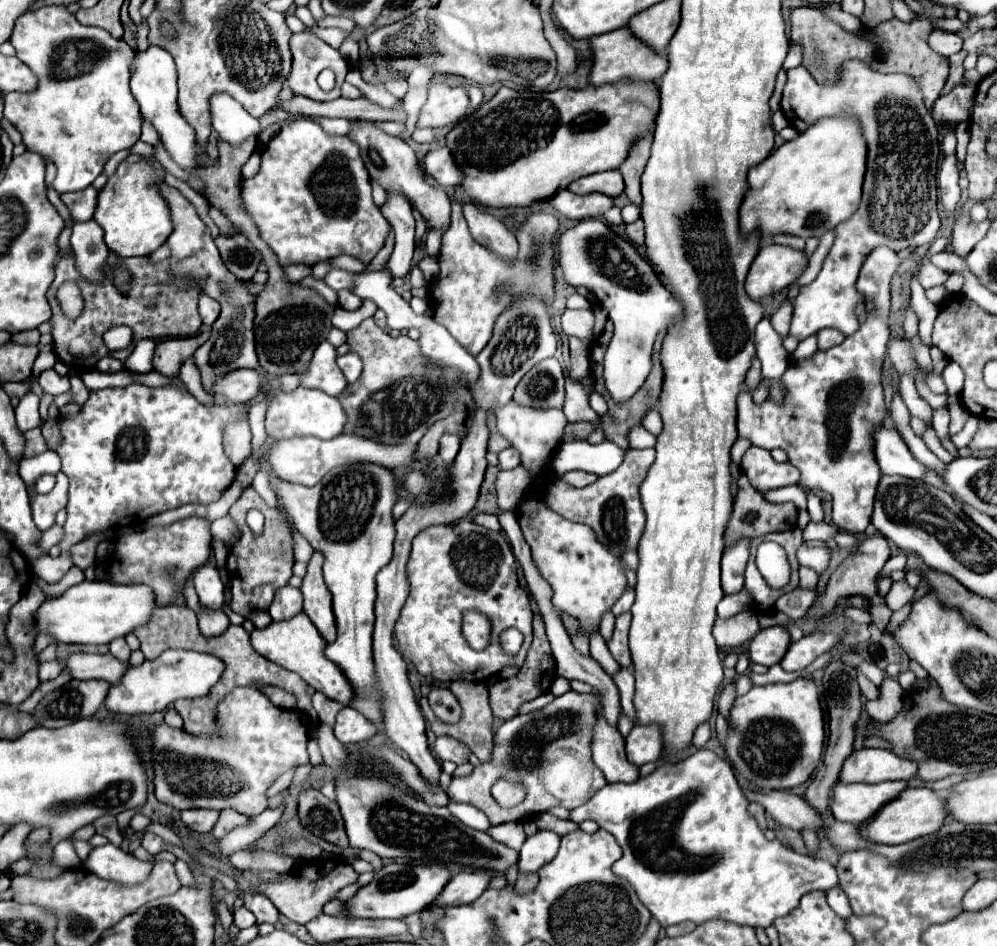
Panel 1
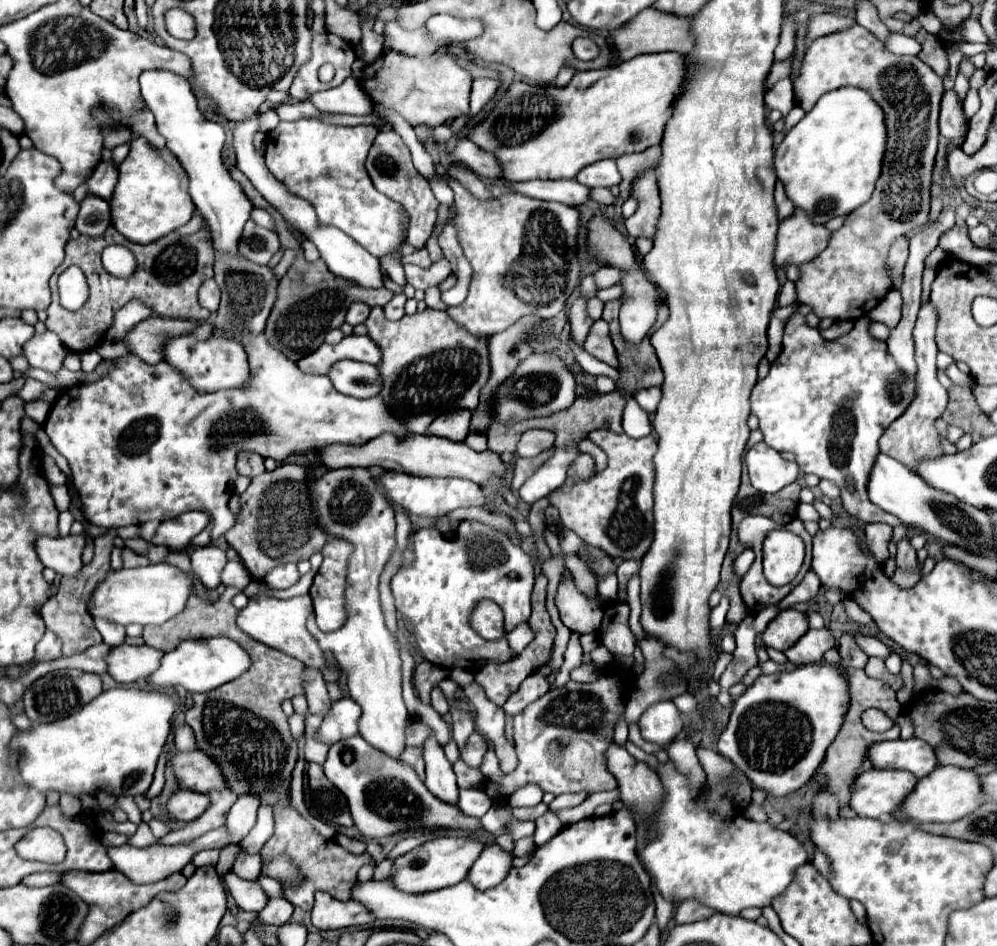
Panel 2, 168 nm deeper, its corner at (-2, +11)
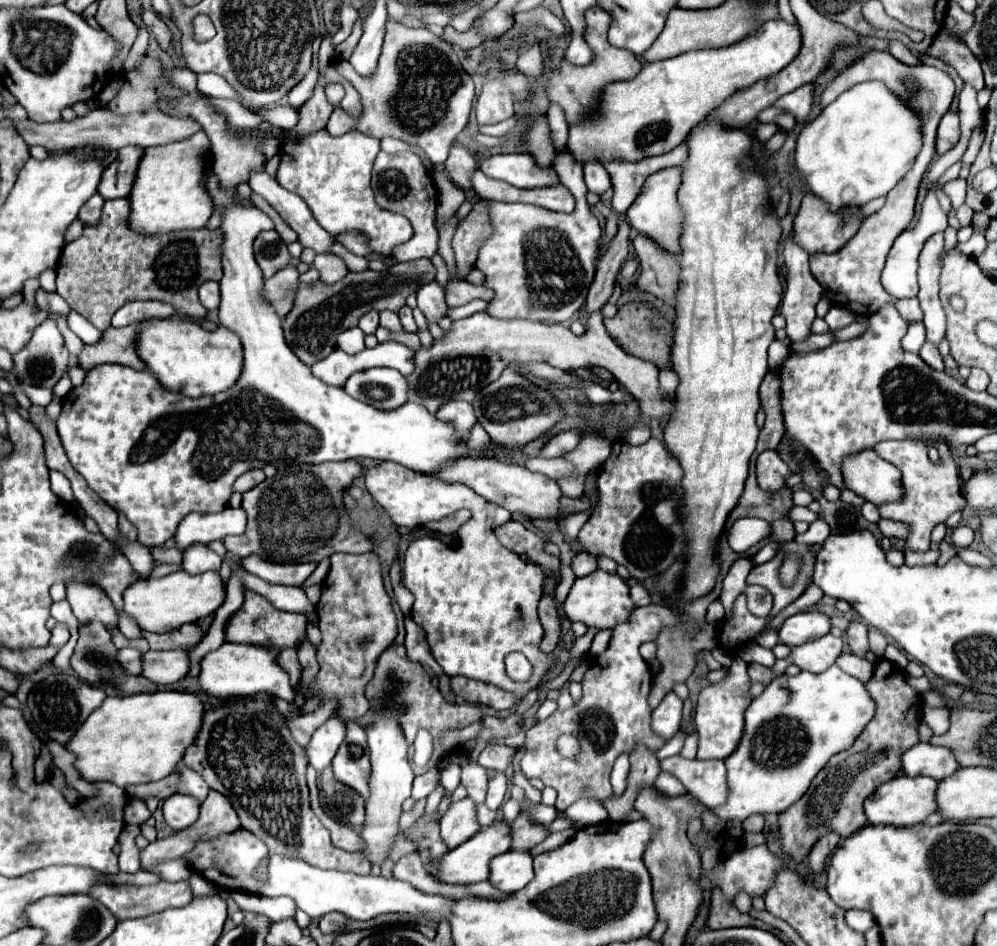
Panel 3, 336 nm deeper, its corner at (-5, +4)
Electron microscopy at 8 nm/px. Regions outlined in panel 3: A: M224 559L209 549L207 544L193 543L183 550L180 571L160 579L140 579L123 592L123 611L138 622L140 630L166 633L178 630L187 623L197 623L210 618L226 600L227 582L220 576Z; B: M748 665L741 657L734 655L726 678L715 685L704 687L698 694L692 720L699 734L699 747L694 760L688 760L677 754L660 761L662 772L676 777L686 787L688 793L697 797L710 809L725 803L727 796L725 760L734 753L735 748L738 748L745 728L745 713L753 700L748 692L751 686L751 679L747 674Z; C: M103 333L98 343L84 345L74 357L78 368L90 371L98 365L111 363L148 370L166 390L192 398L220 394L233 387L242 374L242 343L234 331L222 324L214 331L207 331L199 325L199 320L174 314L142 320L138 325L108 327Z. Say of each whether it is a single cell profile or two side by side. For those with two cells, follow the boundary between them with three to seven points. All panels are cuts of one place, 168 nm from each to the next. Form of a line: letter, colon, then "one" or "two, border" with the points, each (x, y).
A: two, border (181, 570), (184, 569), (191, 574), (200, 574), (205, 570), (219, 571)
B: two, border (694, 758), (698, 760), (717, 759), (724, 762)
C: two, border (138, 325), (133, 339), (134, 349), (147, 369)

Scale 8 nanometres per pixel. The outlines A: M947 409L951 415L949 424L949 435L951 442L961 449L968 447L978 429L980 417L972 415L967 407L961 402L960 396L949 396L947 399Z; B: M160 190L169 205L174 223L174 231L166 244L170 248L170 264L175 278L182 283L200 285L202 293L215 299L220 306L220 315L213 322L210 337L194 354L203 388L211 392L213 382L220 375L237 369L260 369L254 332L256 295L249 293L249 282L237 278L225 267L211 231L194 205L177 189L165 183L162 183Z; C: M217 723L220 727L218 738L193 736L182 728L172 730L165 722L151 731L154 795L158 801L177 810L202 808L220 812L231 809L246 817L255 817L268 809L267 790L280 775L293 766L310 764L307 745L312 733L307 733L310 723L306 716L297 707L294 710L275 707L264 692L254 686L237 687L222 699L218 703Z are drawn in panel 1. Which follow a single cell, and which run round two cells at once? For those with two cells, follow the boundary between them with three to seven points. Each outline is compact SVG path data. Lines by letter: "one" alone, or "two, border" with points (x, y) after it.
A: two, border (971, 414), (958, 433), (951, 436)
B: one
C: one

